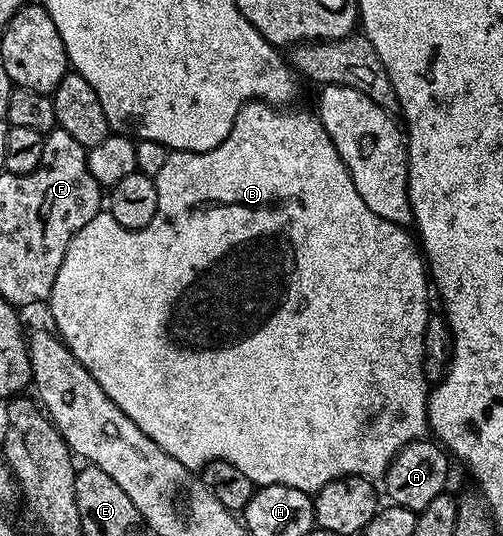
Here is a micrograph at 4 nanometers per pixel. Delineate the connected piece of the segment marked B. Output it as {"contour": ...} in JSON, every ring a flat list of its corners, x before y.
{"contour":[[251,101,244,105,223,143,206,153,186,153,184,151,170,152,167,163,163,163,163,171,155,178,159,191,159,207,155,211,151,223,141,230,127,230,120,226,118,221,108,211,102,211,91,219,86,227,80,229,67,247,67,255,63,259,63,267,59,267,59,275,55,275,55,287,51,291,47,302,49,313,53,316,56,332,67,348,83,363,83,367,103,387,103,391,114,401,124,414,145,435,155,440,163,451,167,451,173,459,188,469,199,471,209,462,229,462,239,468,239,471,251,479,254,486,262,485,286,485,287,487,299,487,299,491,310,495,316,495,327,483,331,483,340,477,367,477,370,479,384,478,387,467,393,462,393,457,407,443,422,440,429,429,429,394,431,383,425,378,425,356,423,355,423,339,427,331,427,323,431,316,429,310,429,289,431,293,431,281,427,276,427,265,415,244,414,238,405,234,406,230,400,225,383,219,383,215,375,215,367,203,363,203,363,195,355,191,355,183,347,171,347,167,341,161,339,151,335,151,335,145,327,135,327,131,321,126,321,121,312,112,300,113,299,110,289,107,266,105,264,101]]}

